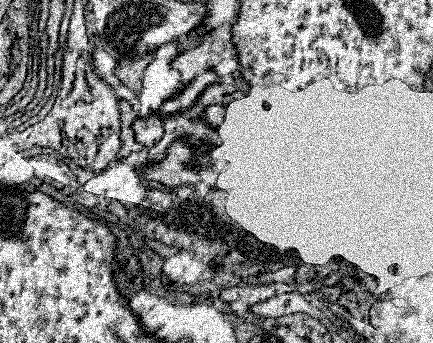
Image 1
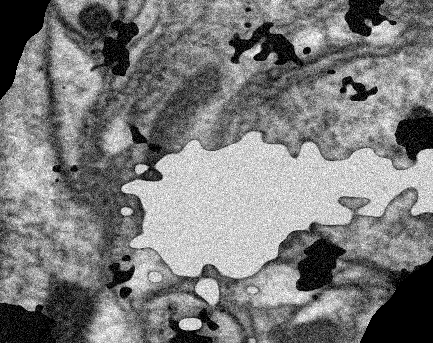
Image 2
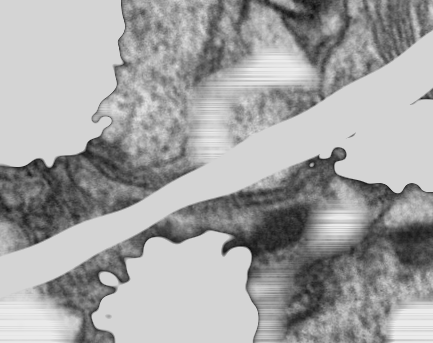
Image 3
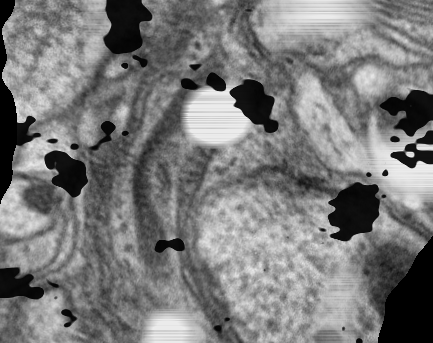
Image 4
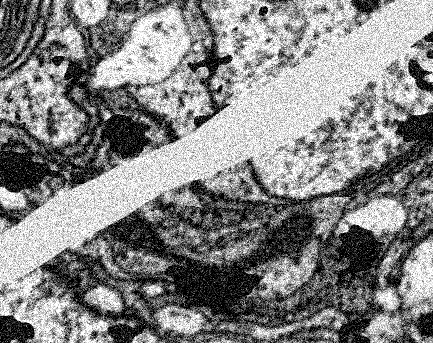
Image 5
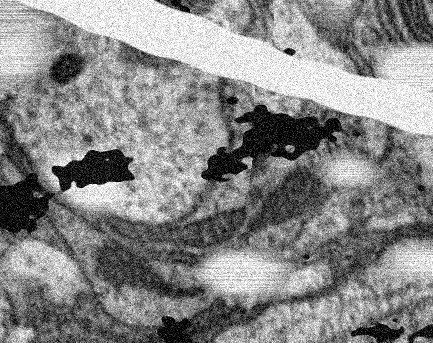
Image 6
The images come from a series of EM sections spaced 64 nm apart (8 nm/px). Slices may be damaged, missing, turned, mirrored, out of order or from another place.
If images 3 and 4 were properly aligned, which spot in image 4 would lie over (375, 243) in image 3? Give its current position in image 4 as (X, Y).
(196, 9)

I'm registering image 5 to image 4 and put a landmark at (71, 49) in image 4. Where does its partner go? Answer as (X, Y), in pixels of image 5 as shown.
(102, 342)

